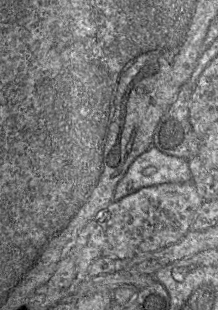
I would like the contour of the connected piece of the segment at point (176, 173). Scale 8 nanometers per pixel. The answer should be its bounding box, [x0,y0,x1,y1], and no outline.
[114,145,192,201]

